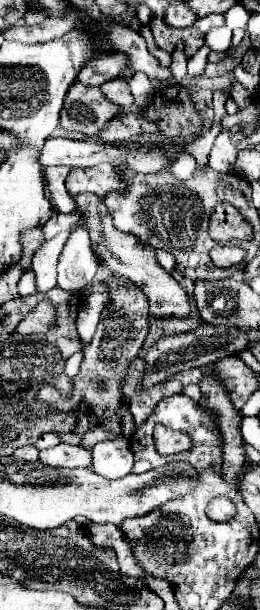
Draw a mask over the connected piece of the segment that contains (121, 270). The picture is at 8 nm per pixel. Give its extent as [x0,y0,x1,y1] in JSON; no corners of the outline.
[76,194,190,320]

